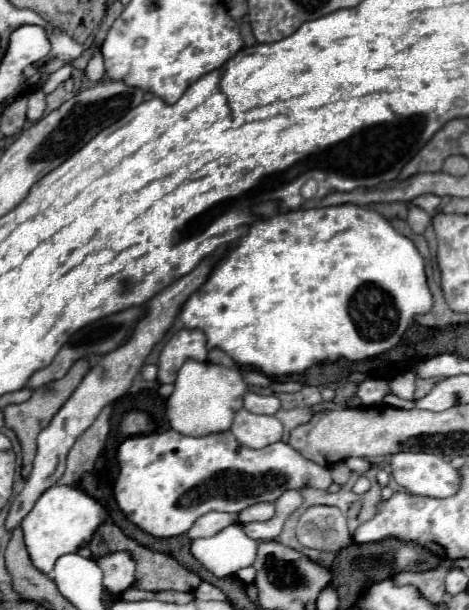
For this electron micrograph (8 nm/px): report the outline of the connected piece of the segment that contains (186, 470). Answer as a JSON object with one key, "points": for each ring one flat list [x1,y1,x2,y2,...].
{"points":[[165,430,159,434,153,432,149,436,147,434,131,436,119,444,117,462,119,464,119,476,115,482,117,506,121,508,121,512,129,522,137,524,141,530,157,538,171,538,185,534,195,524,197,518,201,518,211,510,239,514,251,504,275,502,289,488,299,490,301,486,313,486,319,490,327,490,333,484,329,468,309,462,289,444,275,442,261,450,251,450,247,446,241,446,229,430,207,434,201,438,183,436,175,430]]}

